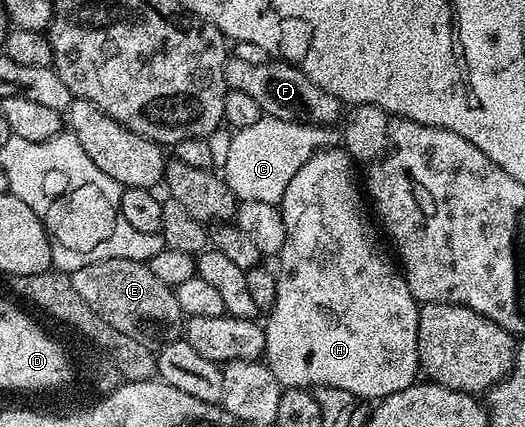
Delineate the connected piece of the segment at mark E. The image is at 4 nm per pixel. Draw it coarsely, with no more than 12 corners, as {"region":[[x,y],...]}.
{"region":[[146,263],[70,272],[101,321],[152,349],[180,338],[176,288]]}

